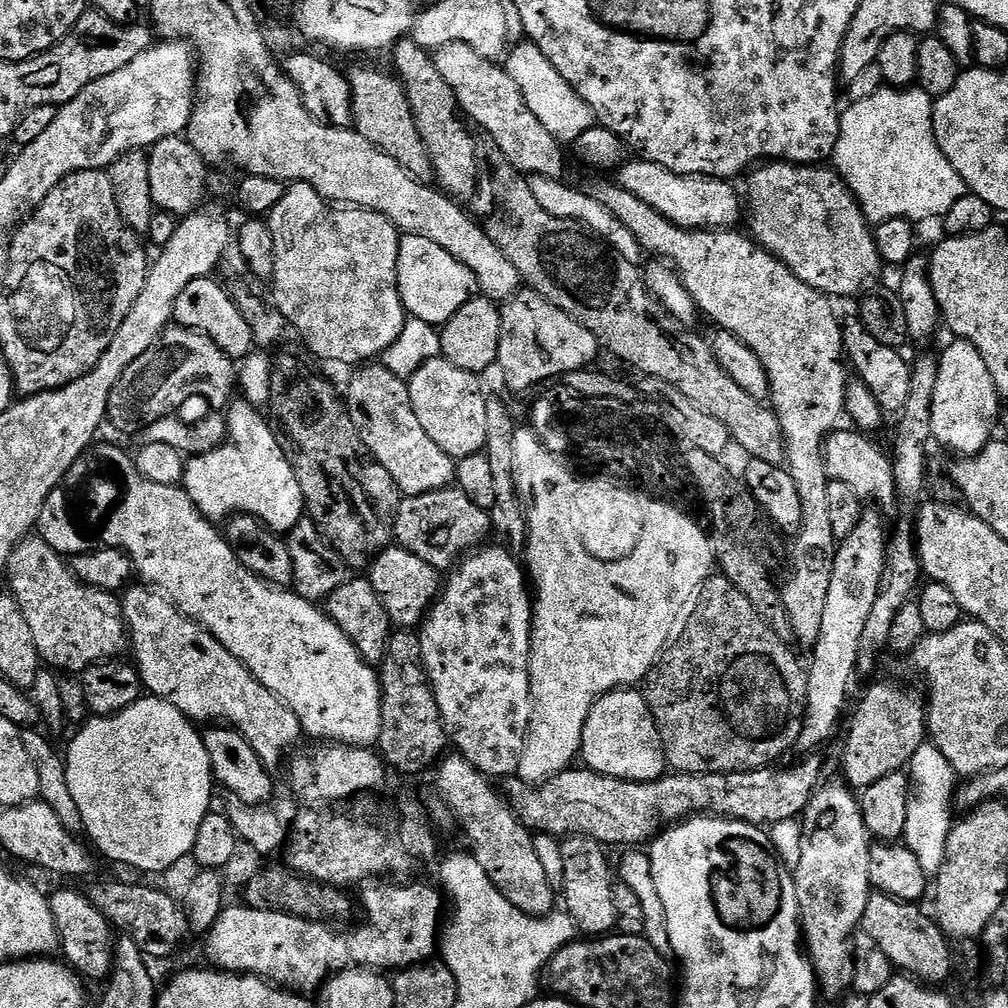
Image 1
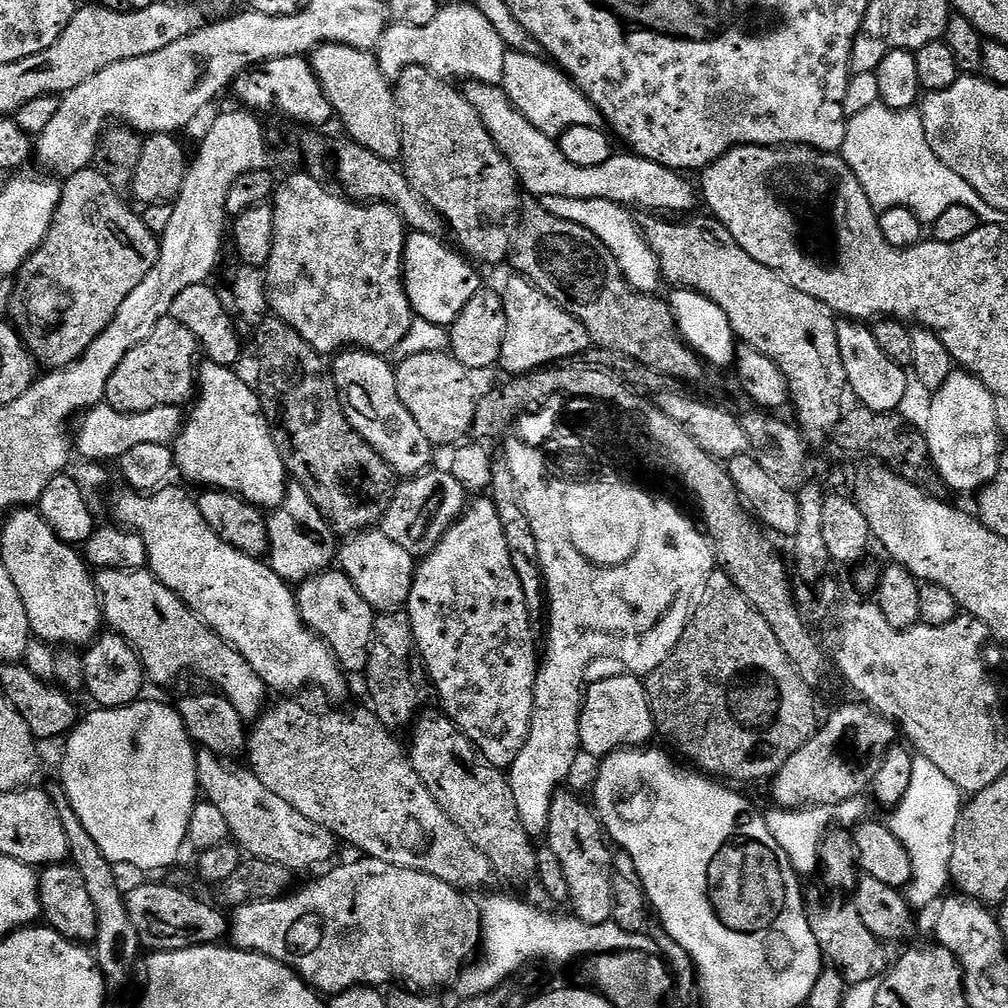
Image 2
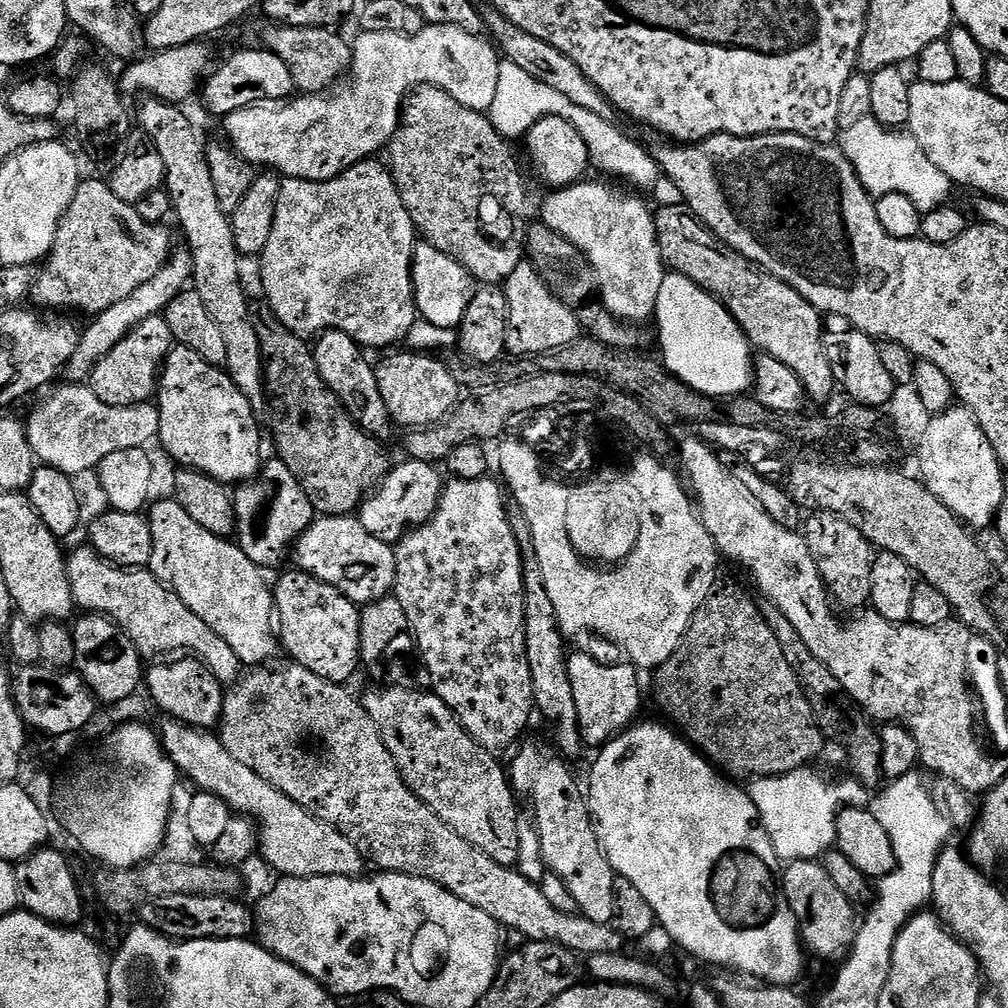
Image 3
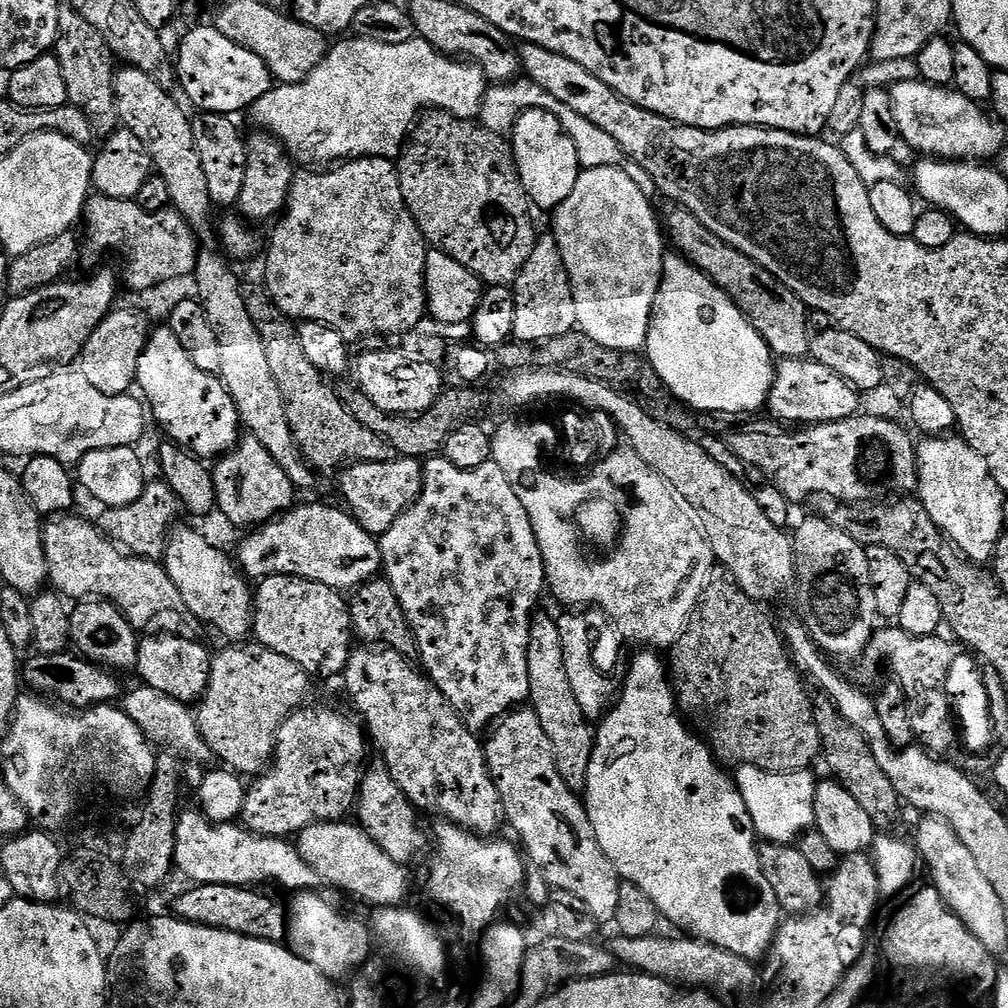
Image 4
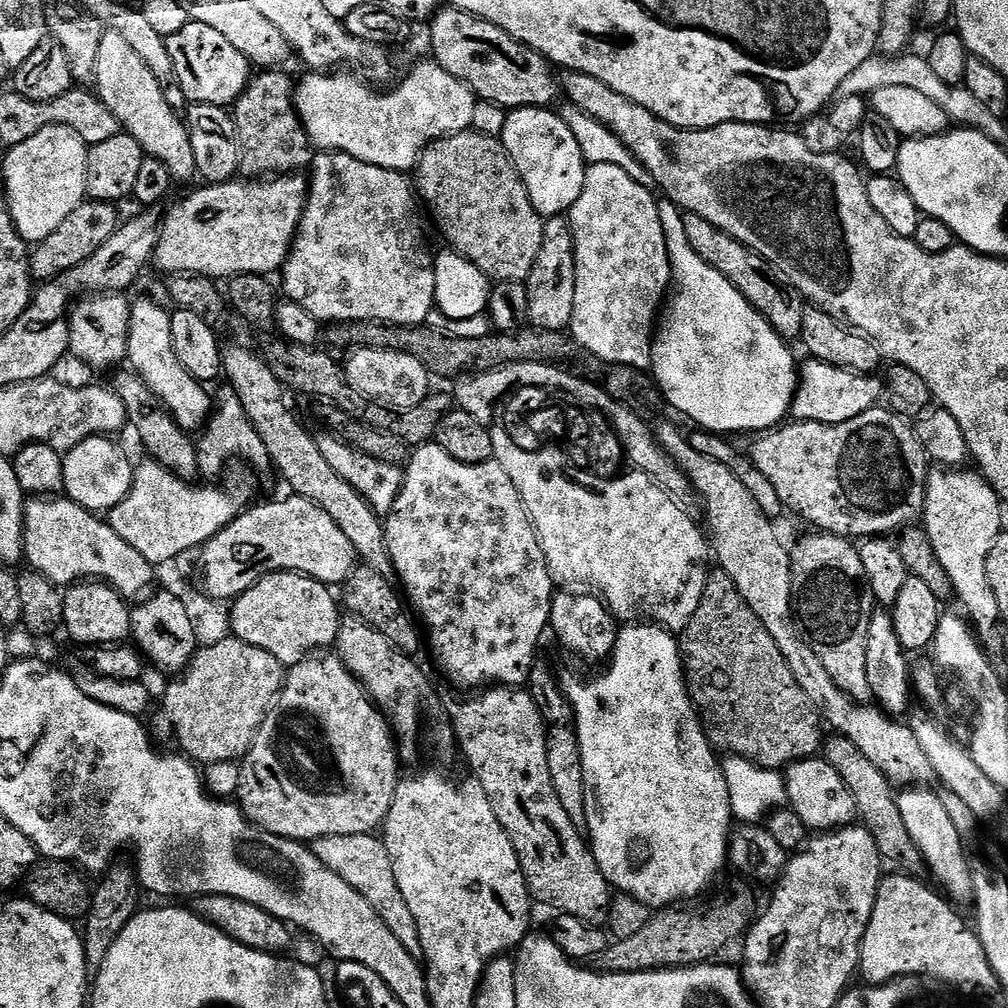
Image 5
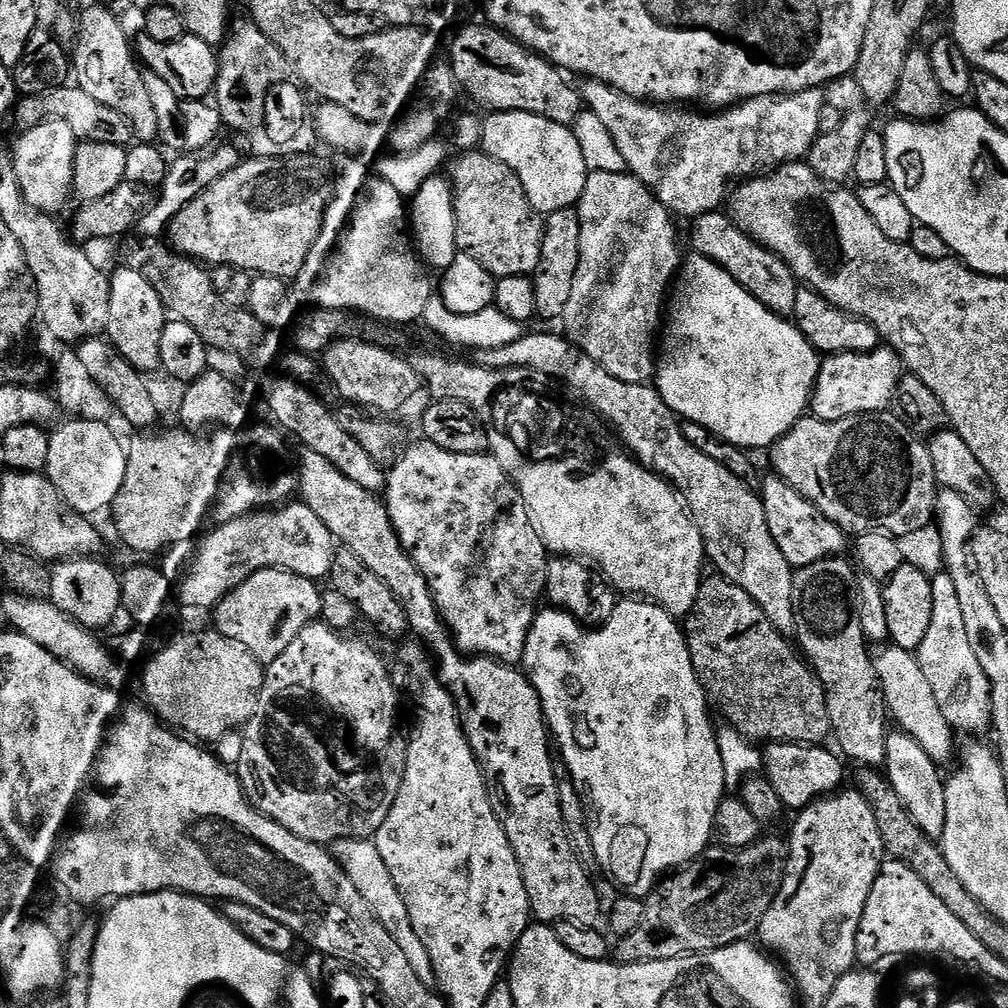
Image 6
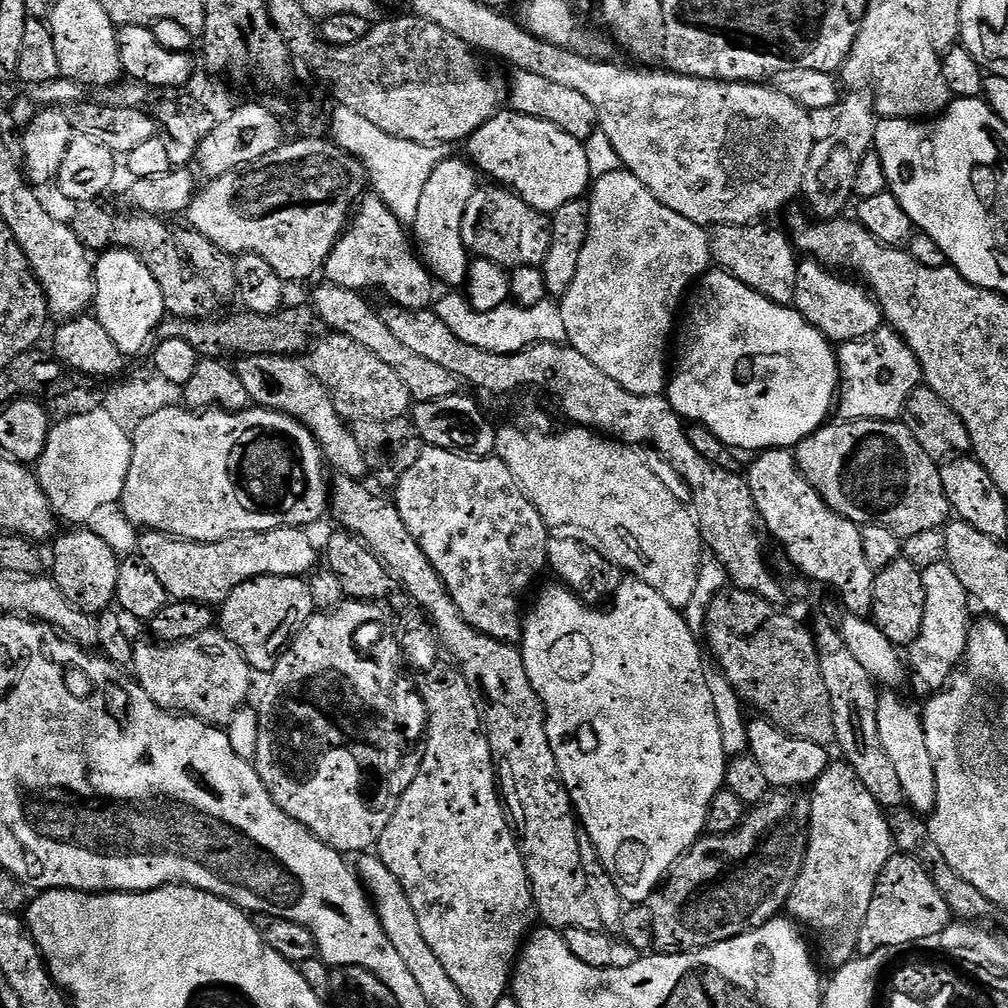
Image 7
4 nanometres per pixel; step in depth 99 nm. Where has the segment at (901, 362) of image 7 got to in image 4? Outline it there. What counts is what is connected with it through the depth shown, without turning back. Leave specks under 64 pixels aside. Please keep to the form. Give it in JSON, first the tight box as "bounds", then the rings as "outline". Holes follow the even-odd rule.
{"bounds":[766,358,861,426],"outline":[[[801,358],[798,360],[781,359],[776,364],[776,377],[772,383],[772,390],[768,395],[766,405],[767,411],[772,411],[772,416],[776,420],[785,420],[788,426],[811,426],[813,424],[829,424],[845,420],[851,416],[857,415],[861,410],[861,393],[852,385],[849,380],[834,374],[830,366],[822,366],[816,360],[811,358]]]}

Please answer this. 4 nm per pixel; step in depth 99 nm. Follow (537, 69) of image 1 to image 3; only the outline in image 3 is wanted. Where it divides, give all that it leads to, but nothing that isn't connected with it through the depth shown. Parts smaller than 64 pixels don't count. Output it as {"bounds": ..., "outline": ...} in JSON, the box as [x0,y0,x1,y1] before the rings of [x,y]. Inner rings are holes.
{"bounds":[486,59,662,188],"outline":[[[501,59],[500,61],[498,95],[494,97],[494,106],[486,115],[492,125],[512,142],[526,137],[540,119],[547,116],[564,118],[585,139],[593,169],[601,168],[602,171],[609,172],[612,176],[622,176],[642,188],[652,188],[659,180],[662,180],[661,170],[656,165],[656,159],[652,156],[651,151],[635,144],[622,129],[615,128],[612,120],[603,120],[598,114],[592,114],[590,110],[576,106],[574,102],[570,102],[570,98],[566,98],[553,87],[546,86],[546,82],[540,82],[533,75],[526,74],[526,70],[514,66],[514,62],[509,60]]]}

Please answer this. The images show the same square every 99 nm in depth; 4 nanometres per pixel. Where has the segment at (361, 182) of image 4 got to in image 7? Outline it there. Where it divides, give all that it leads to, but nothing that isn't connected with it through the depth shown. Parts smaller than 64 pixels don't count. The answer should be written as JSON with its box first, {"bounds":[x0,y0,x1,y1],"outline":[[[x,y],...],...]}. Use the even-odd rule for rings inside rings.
{"bounds":[322,194,434,310],"outline":[[[368,194],[359,201],[350,223],[340,235],[334,250],[322,269],[327,283],[337,284],[346,290],[354,290],[361,294],[367,288],[377,288],[391,303],[406,310],[422,310],[432,308],[432,284],[434,277],[423,260],[420,259],[409,229],[382,202],[379,196]]]}

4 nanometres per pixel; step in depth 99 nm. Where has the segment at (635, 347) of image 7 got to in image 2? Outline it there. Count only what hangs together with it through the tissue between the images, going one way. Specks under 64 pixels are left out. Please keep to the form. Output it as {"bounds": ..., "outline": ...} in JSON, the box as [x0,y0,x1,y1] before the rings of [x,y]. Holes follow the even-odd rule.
{"bounds":[542,198,662,293],"outline":[[[543,198],[542,203],[550,214],[562,218],[566,222],[574,222],[578,226],[586,226],[590,234],[594,234],[614,254],[622,274],[628,280],[633,292],[659,293],[662,285],[660,263],[650,250],[644,233],[640,231],[637,217],[621,204],[605,200],[579,200],[578,198]]]}

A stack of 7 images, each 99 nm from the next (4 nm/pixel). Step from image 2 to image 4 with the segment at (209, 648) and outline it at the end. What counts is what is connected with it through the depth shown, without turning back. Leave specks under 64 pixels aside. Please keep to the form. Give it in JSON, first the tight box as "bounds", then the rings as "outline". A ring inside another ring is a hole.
{"bounds":[43,514,181,630],"outline":[[[64,514],[49,519],[43,529],[51,587],[69,601],[83,602],[89,598],[108,600],[137,630],[150,627],[163,612],[181,607],[178,586],[170,582],[170,574],[166,574],[161,561],[125,552],[93,521],[91,524],[88,520],[79,520],[76,514]]]}

